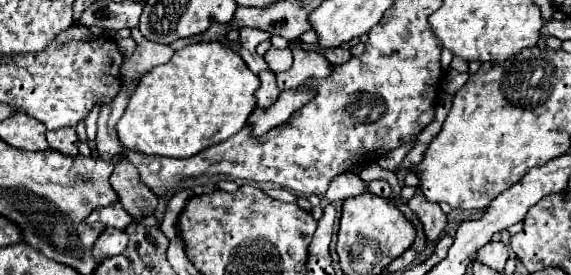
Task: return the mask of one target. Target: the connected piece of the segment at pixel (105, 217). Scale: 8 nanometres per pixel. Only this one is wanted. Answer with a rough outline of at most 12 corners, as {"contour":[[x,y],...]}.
{"contour":[[120,201],[94,209],[84,219],[86,225],[104,223],[124,229],[132,215],[122,209]]}

